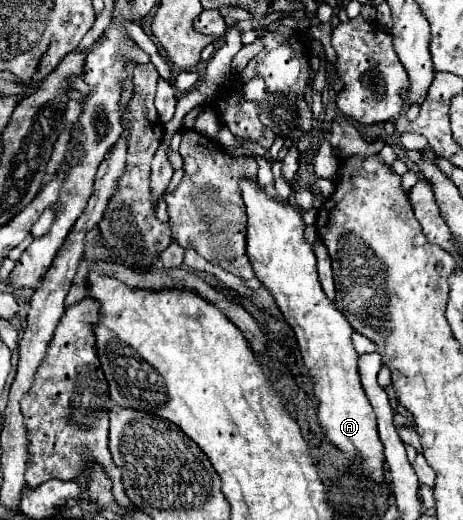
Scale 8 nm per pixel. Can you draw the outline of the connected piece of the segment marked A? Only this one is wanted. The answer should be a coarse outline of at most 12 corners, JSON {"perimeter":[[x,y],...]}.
{"perimeter":[[243,179],[247,255],[293,325],[319,423],[383,483],[353,327],[303,217]]}

